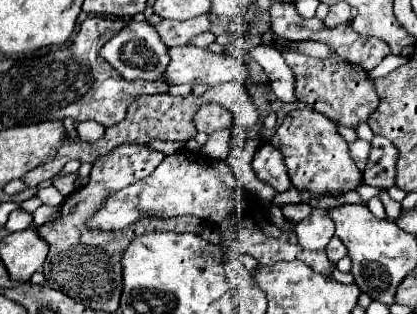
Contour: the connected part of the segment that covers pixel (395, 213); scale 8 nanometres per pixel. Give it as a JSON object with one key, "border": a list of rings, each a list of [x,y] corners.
{"border":[[[386,190],[382,191],[378,197],[383,201],[383,205],[385,205],[385,213],[387,213],[389,221],[393,221],[393,219],[397,219],[401,215],[401,203],[393,201]]]}

